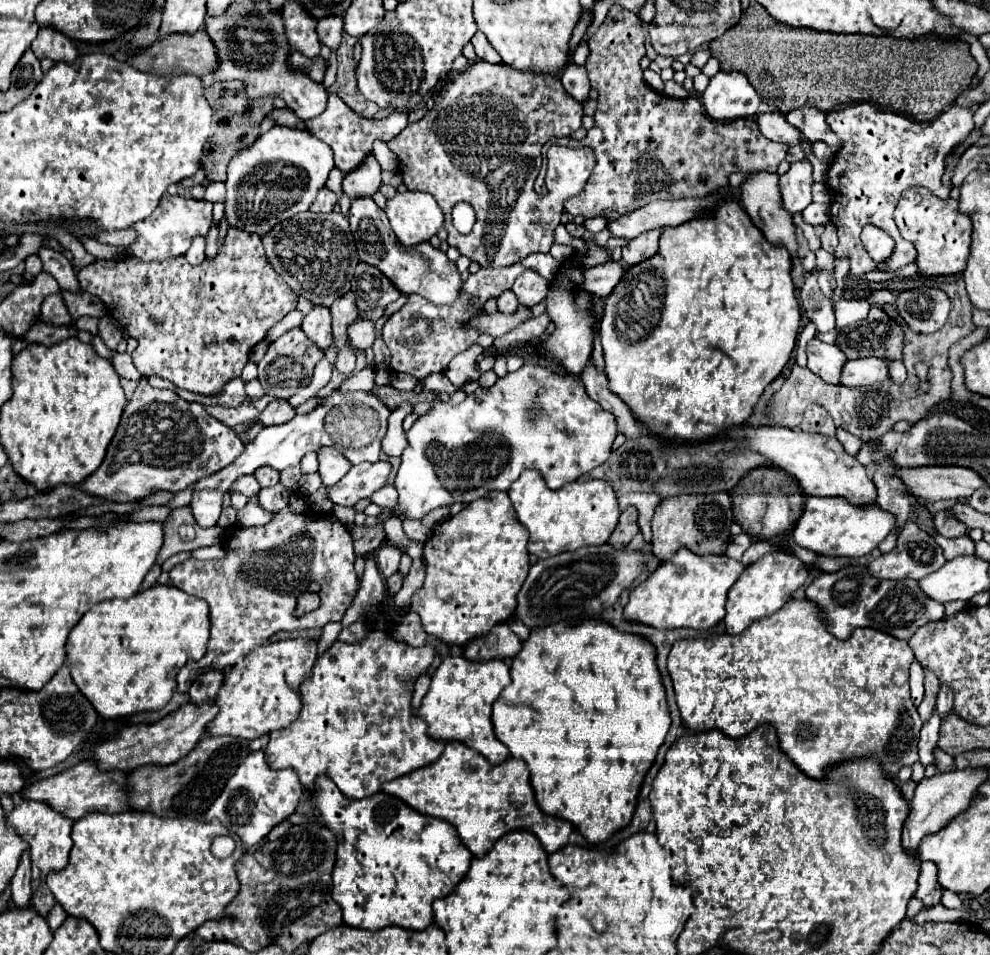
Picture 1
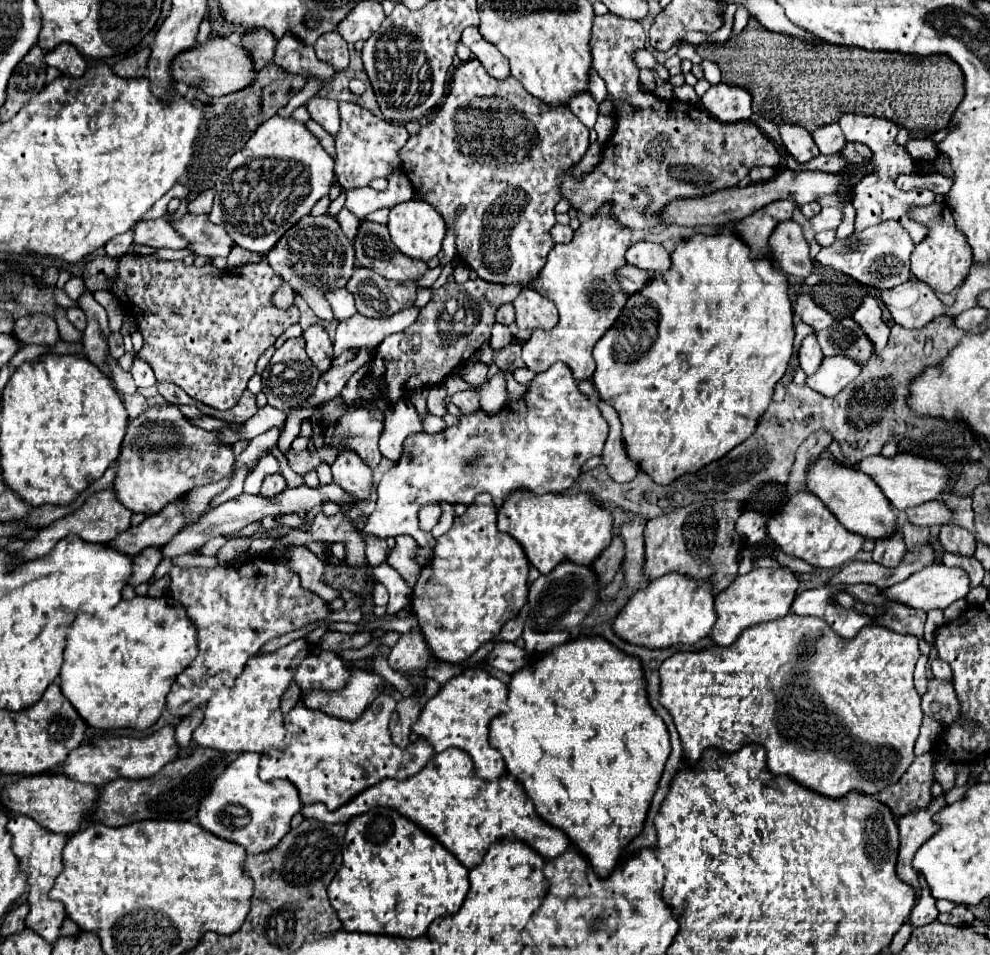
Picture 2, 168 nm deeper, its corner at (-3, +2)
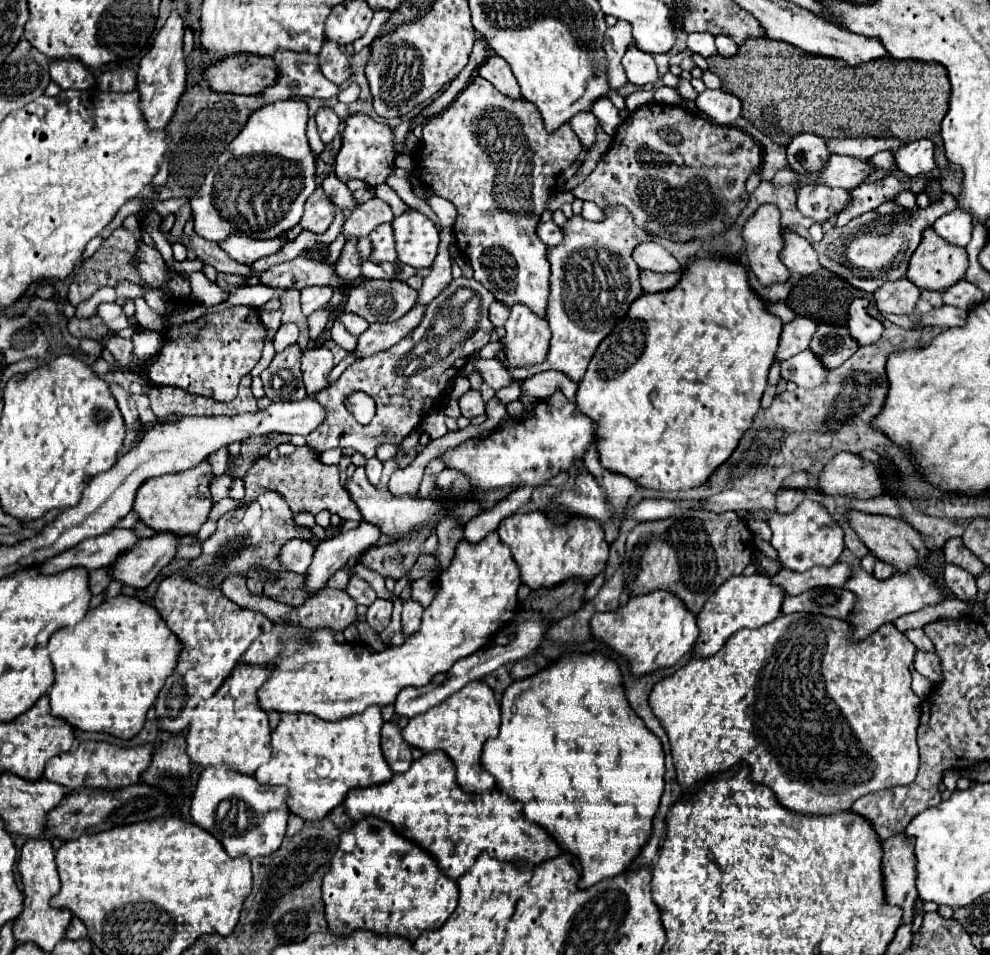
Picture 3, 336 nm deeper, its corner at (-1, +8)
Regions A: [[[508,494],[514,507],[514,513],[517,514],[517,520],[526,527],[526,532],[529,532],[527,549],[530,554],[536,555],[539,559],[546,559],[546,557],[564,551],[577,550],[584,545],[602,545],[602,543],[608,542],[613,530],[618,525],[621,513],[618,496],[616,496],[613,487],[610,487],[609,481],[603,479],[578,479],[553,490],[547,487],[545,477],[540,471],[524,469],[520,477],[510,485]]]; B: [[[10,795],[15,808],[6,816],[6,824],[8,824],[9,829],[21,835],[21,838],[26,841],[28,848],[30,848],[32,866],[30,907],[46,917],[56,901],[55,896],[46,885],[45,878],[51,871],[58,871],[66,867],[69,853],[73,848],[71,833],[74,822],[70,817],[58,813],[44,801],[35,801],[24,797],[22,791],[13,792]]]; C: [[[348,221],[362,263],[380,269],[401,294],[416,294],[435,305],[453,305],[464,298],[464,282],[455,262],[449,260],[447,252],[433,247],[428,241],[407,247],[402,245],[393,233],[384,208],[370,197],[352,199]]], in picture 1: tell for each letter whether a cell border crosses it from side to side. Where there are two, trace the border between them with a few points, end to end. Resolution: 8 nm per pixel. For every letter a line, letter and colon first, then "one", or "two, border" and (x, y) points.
A: one
B: one
C: one

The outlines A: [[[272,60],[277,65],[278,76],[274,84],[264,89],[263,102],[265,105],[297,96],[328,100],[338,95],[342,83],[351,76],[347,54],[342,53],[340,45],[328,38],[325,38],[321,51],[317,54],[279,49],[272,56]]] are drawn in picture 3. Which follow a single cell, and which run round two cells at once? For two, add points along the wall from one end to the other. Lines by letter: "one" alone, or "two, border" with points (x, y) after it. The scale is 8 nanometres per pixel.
A: two, border (317, 54), (319, 69), (339, 87)

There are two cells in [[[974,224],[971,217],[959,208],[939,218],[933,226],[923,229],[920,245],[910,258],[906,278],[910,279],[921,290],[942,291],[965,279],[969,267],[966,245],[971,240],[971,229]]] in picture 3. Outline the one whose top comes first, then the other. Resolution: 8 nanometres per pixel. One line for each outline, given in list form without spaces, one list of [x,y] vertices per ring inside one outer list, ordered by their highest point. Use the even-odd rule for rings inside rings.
[[[959,208],[939,218],[934,224],[934,231],[954,245],[966,247],[971,240],[974,224],[971,217]]]
[[[929,226],[921,233],[920,245],[910,258],[908,272],[905,276],[921,290],[945,292],[961,279],[965,279],[968,267],[969,259],[966,248],[949,243],[934,231],[934,226]]]

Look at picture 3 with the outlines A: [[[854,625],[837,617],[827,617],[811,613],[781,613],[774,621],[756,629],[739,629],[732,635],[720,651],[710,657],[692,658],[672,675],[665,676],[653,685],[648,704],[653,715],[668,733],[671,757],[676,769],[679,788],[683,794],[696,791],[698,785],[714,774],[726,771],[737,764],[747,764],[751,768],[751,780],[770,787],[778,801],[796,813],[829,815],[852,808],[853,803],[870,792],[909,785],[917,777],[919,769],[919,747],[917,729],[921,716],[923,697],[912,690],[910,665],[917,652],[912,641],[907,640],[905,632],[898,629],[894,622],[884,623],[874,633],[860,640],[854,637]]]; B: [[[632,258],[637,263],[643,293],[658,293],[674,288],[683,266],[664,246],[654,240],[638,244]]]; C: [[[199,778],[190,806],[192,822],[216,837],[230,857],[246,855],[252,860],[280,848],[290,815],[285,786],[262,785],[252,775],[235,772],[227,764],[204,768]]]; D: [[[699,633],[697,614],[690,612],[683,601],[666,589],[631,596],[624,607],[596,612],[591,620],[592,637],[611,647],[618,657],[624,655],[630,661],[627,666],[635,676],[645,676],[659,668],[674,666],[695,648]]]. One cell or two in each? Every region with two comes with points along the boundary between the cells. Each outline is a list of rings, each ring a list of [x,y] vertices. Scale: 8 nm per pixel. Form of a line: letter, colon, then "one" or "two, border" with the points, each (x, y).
A: one
B: two, border (641, 270), (648, 269), (659, 272), (680, 271)
C: one
D: one

